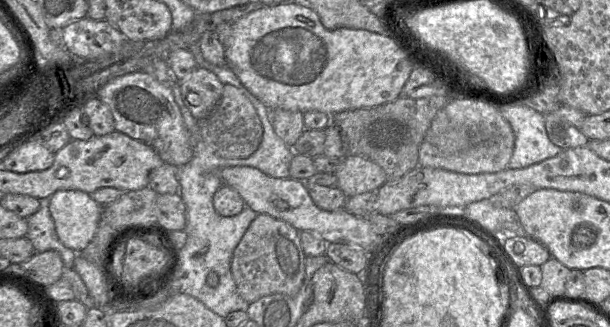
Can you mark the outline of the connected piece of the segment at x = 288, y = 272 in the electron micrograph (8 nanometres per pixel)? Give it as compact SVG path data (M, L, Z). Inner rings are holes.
M259 213L233 252L231 272L238 293L248 303L275 293L297 295L305 278L306 257L300 231L286 221Z

